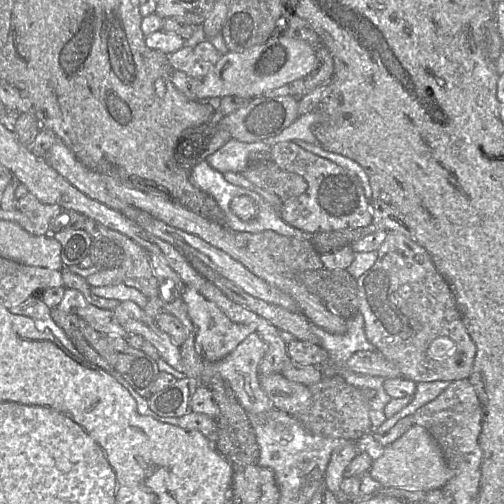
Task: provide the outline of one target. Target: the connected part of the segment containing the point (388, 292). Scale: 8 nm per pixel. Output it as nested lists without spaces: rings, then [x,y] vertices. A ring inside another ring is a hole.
[[[388,231],[377,252],[374,265],[357,279],[358,310],[364,319],[368,341],[399,368],[402,378],[416,383],[468,379],[476,346],[463,324],[448,283],[435,269],[429,253],[398,231]]]

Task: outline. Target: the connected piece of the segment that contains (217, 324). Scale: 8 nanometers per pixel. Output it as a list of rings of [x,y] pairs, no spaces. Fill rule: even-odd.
[[[185,286],[183,300],[198,334],[205,361],[220,361],[257,331],[256,324],[232,322],[215,303],[192,287]]]

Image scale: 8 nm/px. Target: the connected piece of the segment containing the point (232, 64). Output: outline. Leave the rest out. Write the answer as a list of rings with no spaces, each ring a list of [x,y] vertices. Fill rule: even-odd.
[[[280,35],[236,53],[221,54],[210,71],[200,80],[197,101],[214,101],[225,96],[247,99],[262,96],[274,89],[305,79],[316,68],[316,51],[305,41],[290,35]]]

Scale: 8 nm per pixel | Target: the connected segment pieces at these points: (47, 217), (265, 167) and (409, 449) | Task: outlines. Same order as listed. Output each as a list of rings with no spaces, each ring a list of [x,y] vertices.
[[[31,192],[18,199],[17,208],[32,222],[36,236],[50,234],[51,220],[61,210],[57,205],[41,202]]]
[[[271,159],[252,162],[242,175],[256,188],[277,195],[282,202],[307,190],[307,183],[301,176],[280,169]]]
[[[416,424],[384,448],[382,455],[373,461],[368,474],[382,487],[422,491],[442,489],[452,476],[437,442],[427,429]]]

